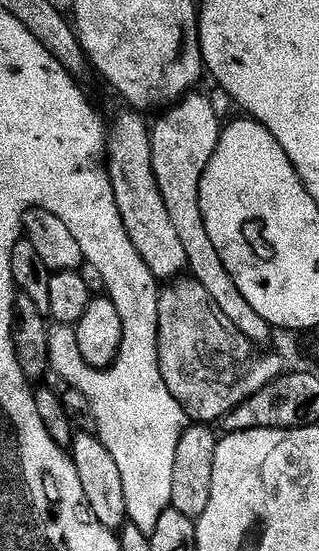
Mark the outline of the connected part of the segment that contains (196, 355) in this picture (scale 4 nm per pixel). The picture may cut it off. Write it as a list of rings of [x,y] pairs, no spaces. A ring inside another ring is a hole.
[[[184,274],[181,280],[173,279],[159,289],[158,335],[156,349],[160,359],[160,373],[164,386],[172,393],[177,405],[184,408],[200,422],[213,422],[219,416],[227,417],[236,405],[259,390],[252,380],[252,368],[248,364],[232,364],[220,348],[228,336],[237,336],[239,330],[214,310],[212,299],[204,287]],[[173,283],[173,284],[170,284]],[[252,380],[252,384],[248,384]]]

